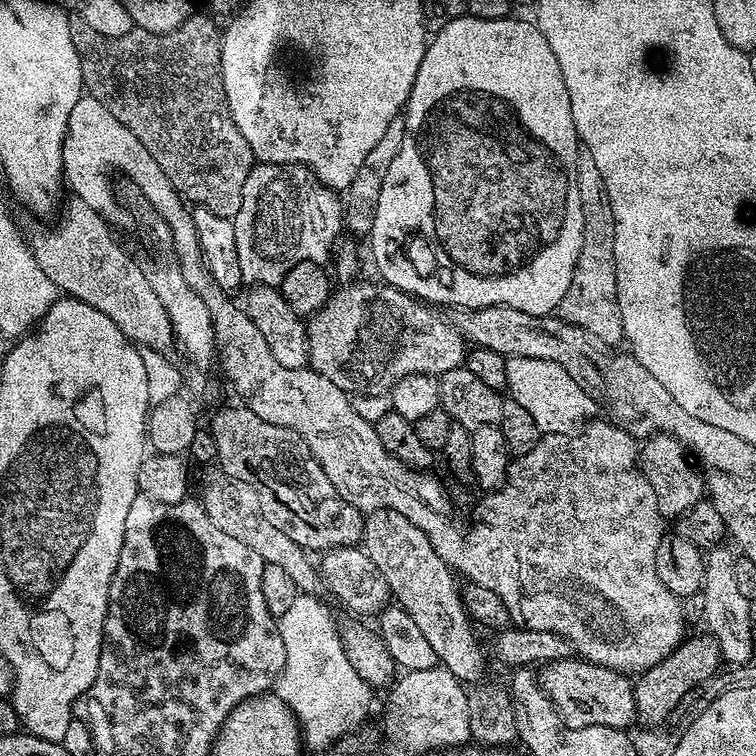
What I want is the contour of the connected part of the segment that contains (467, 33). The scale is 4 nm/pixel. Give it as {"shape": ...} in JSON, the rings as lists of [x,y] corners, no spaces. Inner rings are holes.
{"shape":[[[465,14],[447,21],[441,27],[444,29],[429,39],[403,113],[402,150],[398,150],[394,162],[390,162],[390,170],[386,170],[386,178],[382,182],[382,194],[378,194],[378,210],[374,214],[370,243],[372,260],[380,271],[379,279],[385,285],[407,292],[432,306],[453,304],[453,309],[471,310],[505,304],[535,316],[547,316],[559,309],[578,262],[578,250],[582,250],[582,202],[578,198],[576,177],[576,159],[582,151],[582,144],[576,135],[570,94],[566,90],[558,58],[554,58],[554,50],[550,50],[550,42],[546,42],[531,19],[516,19],[483,20]]]}

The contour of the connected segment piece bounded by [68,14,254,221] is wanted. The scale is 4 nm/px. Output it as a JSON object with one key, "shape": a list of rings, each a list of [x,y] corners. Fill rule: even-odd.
{"shape":[[[82,14],[69,15],[68,25],[74,50],[78,50],[84,92],[98,98],[102,106],[152,150],[158,166],[162,166],[185,201],[214,210],[214,214],[222,214],[222,218],[232,221],[242,206],[242,190],[246,178],[254,170],[254,157],[246,138],[242,138],[233,122],[224,98],[224,79],[220,76],[221,25],[216,25],[208,16],[193,14],[182,22],[182,26],[169,32],[157,34],[133,27],[126,34],[118,34],[118,38],[98,34]]]}

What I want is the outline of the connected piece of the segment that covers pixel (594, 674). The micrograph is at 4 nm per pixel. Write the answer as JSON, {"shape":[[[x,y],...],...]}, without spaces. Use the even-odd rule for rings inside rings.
{"shape":[[[583,658],[551,660],[540,669],[542,669],[538,673],[540,689],[551,700],[560,714],[560,719],[569,728],[619,728],[624,730],[629,727],[627,724],[631,720],[637,719],[634,684],[627,675],[615,672],[612,668],[607,668],[601,664],[592,664]]]}

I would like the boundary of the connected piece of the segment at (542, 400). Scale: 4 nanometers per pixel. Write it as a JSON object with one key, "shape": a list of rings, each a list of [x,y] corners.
{"shape":[[[521,356],[511,357],[507,363],[507,391],[511,399],[516,400],[518,406],[522,406],[522,410],[530,413],[530,418],[534,418],[541,433],[572,434],[597,415],[595,402],[584,393],[585,385],[574,382],[574,378],[570,378],[570,374],[562,370],[562,366],[549,360],[522,358]]]}

